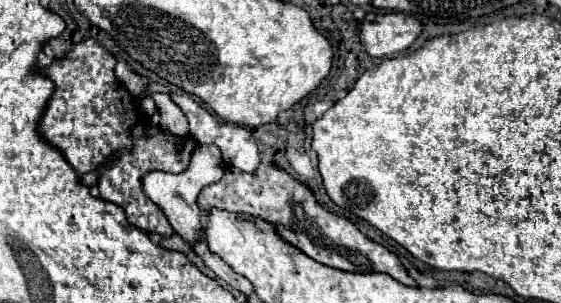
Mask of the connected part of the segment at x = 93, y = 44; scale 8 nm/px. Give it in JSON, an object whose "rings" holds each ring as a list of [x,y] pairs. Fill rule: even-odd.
{"rings":[[[95,39],[79,43],[59,63],[41,67],[41,73],[55,83],[55,93],[49,99],[39,125],[41,135],[51,145],[61,149],[77,173],[99,169],[115,149],[121,149],[119,159],[109,169],[101,171],[101,179],[97,183],[99,195],[123,207],[129,223],[137,225],[137,229],[171,235],[173,229],[163,211],[143,195],[141,177],[153,169],[181,173],[189,165],[197,141],[191,135],[175,137],[161,129],[151,131],[149,137],[145,137],[147,127],[143,125],[149,123],[149,119],[145,119],[143,113],[137,113],[137,107],[131,105],[131,93],[125,89],[125,85],[121,85],[121,81],[117,81],[113,69],[115,57],[107,53]]]}

